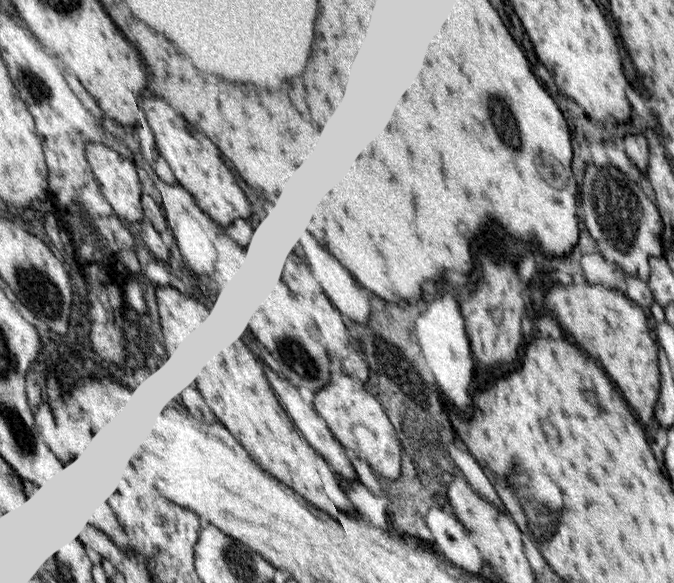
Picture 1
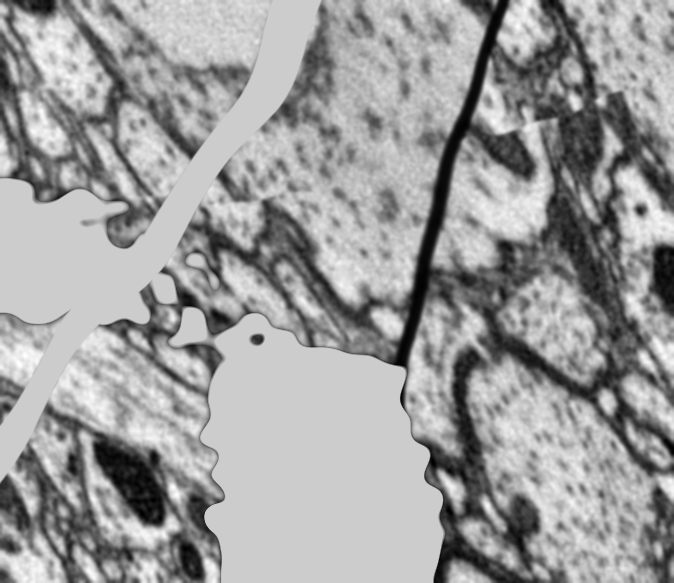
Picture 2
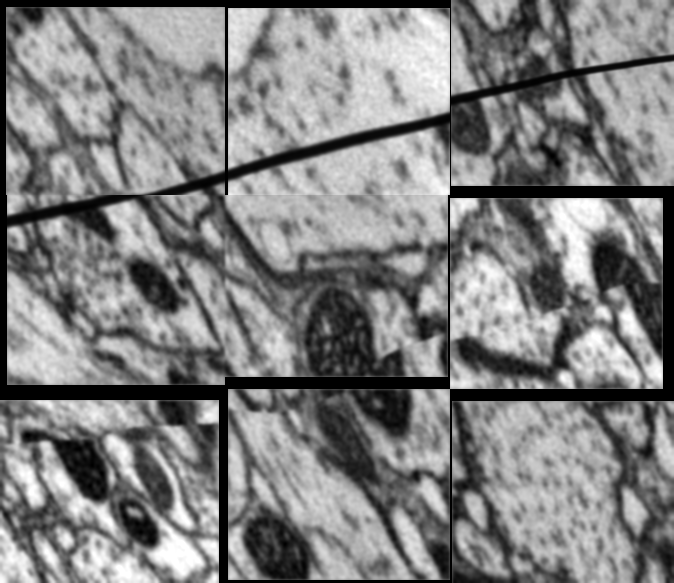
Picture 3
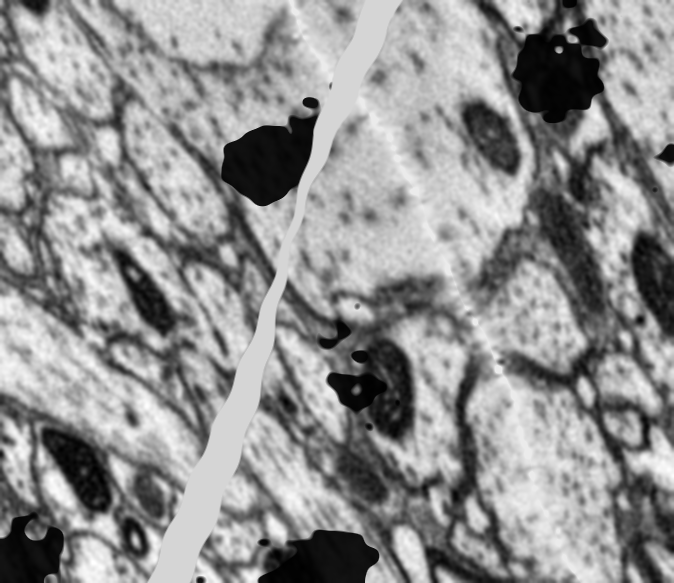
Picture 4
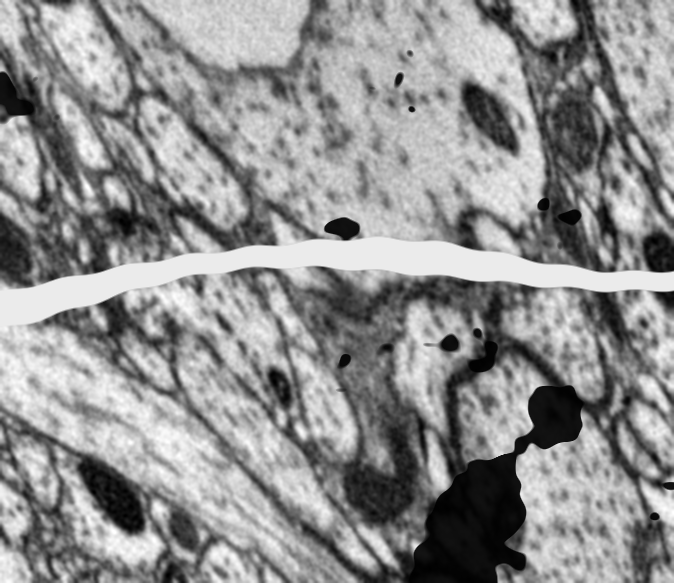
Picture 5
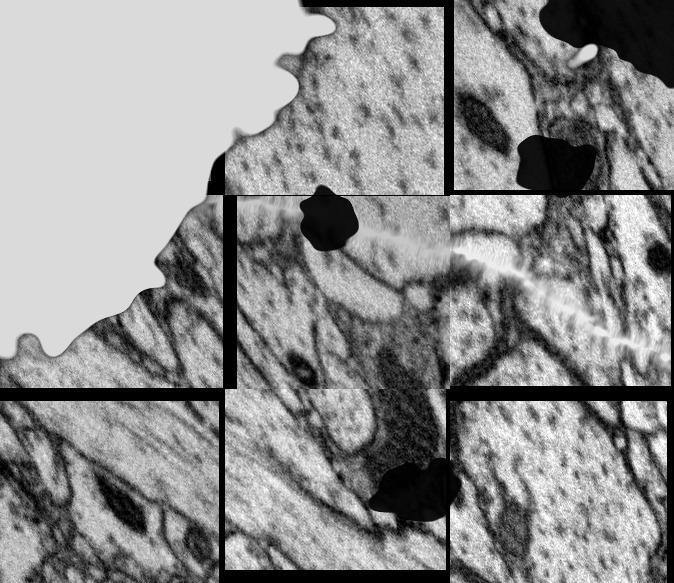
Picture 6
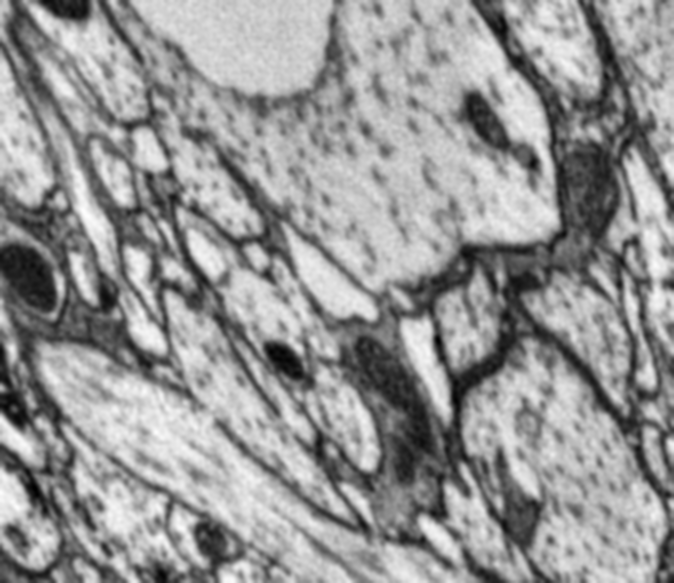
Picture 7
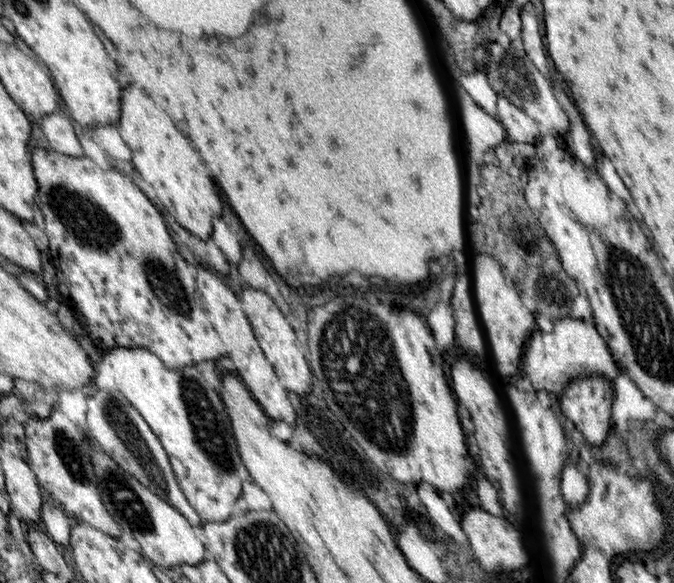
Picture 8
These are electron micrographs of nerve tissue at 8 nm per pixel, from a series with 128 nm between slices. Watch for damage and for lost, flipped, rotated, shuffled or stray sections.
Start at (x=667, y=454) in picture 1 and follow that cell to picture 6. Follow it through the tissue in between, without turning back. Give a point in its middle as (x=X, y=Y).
(x=646, y=473)

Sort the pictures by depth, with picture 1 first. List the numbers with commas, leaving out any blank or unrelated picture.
1, 7, 6, 5, 2, 4, 3, 8

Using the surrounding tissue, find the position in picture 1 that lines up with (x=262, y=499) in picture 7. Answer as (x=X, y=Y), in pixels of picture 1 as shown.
(x=276, y=515)

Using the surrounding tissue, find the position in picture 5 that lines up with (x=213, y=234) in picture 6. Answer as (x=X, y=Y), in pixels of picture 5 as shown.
(x=207, y=222)

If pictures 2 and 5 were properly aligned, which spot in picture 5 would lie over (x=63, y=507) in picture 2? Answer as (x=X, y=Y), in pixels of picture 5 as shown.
(x=30, y=512)

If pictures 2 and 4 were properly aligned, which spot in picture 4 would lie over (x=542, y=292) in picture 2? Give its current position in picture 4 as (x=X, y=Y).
(x=540, y=289)

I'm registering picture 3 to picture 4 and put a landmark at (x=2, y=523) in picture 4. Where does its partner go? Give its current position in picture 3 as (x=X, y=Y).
(x=15, y=523)

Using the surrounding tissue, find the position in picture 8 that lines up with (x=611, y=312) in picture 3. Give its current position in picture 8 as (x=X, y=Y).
(x=601, y=321)

